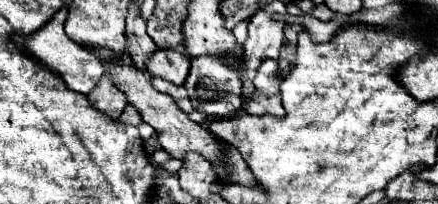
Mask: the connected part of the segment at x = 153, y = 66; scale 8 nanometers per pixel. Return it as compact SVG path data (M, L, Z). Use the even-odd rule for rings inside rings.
M157 50L147 62L149 74L165 78L177 86L183 86L189 68L191 68L189 56L185 56L179 50Z

